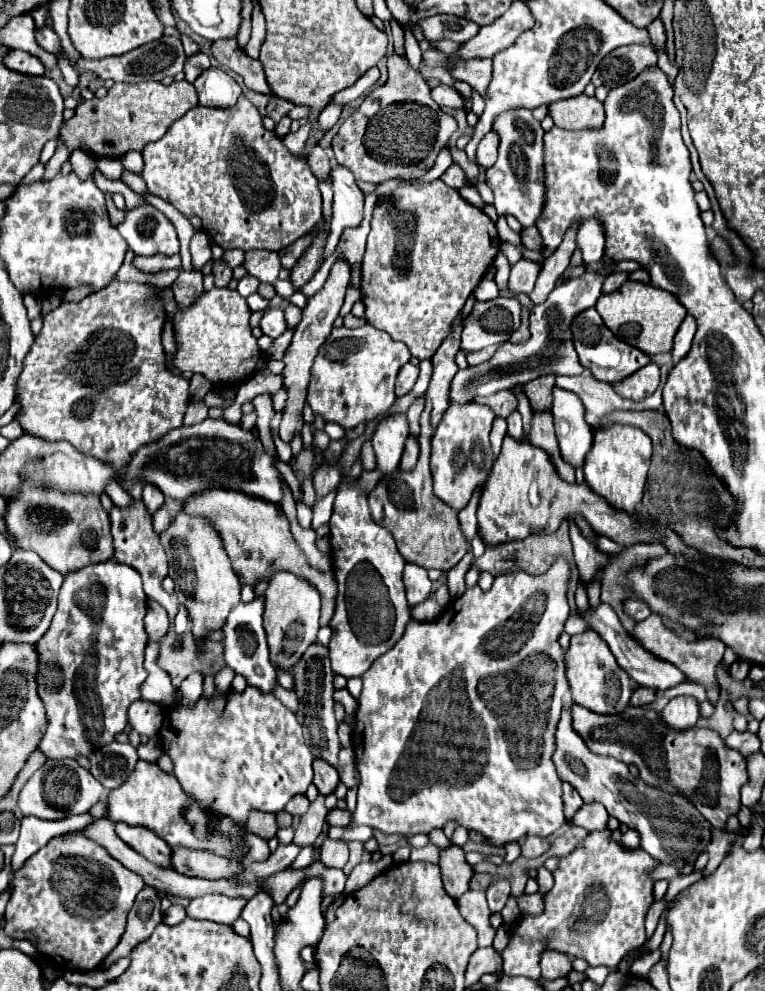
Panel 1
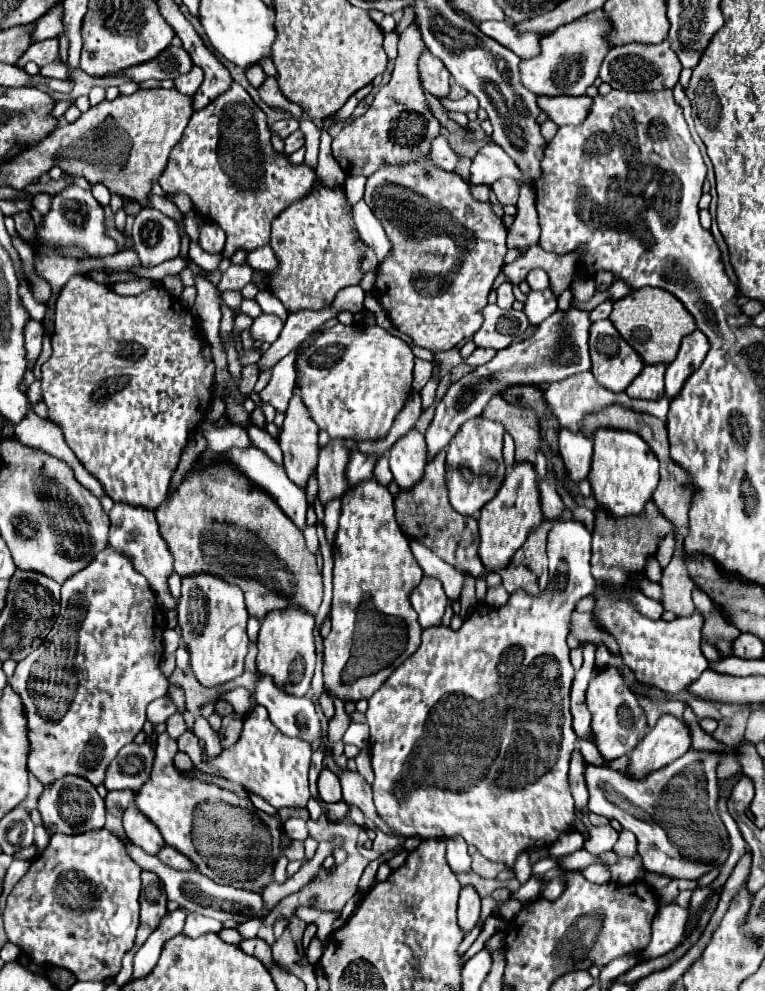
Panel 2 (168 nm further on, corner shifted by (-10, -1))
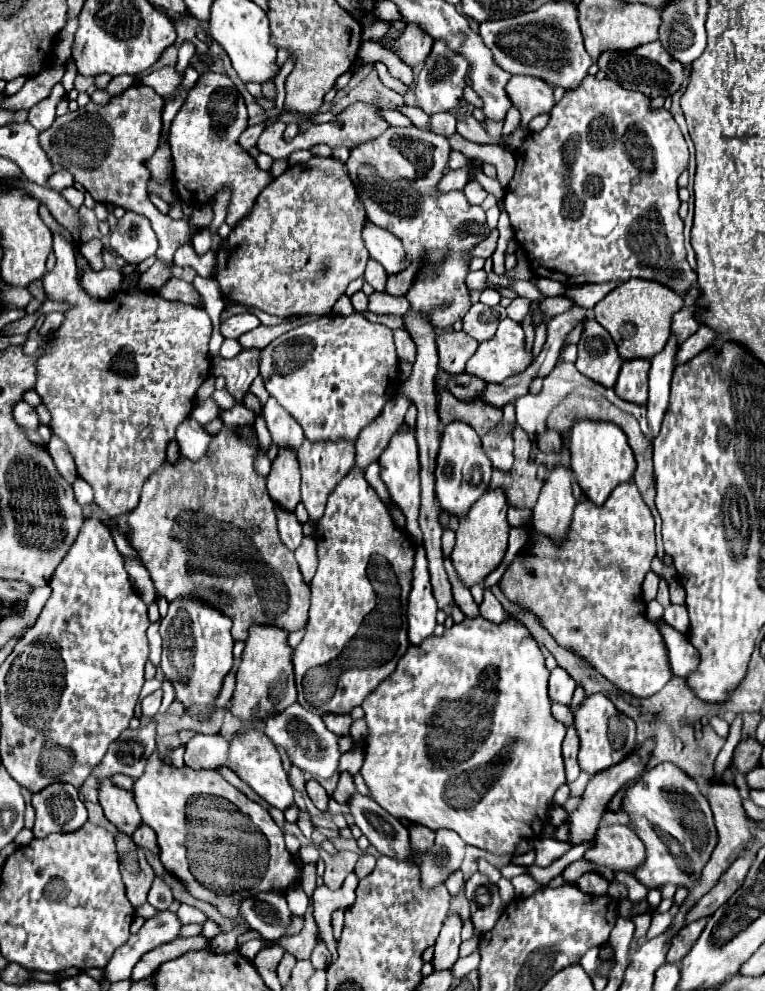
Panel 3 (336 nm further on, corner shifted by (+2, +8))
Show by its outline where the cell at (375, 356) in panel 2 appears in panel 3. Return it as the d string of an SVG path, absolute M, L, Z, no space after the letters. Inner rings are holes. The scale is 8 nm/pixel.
M329 314L297 326L283 336L275 338L273 344L261 350L261 376L265 388L277 402L303 426L305 436L317 440L349 440L355 442L359 432L371 424L383 410L383 406L397 394L399 360L393 344L393 330L383 324L373 324L359 314L339 316Z

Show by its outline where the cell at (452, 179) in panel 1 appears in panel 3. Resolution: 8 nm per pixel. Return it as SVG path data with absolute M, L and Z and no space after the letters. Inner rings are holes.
M475 180L469 182L463 192L465 192L465 196L467 196L467 200L469 200L471 204L481 204L481 202L485 200L485 194L487 194L487 192L483 190L483 186L481 186L479 182L475 182Z

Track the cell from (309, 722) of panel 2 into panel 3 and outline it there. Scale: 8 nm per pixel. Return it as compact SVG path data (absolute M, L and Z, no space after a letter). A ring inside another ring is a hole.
M299 702L287 706L279 714L269 714L265 718L265 734L277 746L285 748L291 762L295 766L299 766L301 770L305 770L309 776L329 778L337 770L337 762L339 762L339 756L341 756L341 752L337 748L337 736L327 730L327 726L323 724L319 714L315 714L311 710L305 710Z

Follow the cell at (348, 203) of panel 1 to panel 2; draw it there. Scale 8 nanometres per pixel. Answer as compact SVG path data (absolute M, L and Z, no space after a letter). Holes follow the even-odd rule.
M365 201L353 205L353 221L357 225L357 231L361 231L361 239L375 251L379 263L385 261L385 257L391 253L389 237L385 235L381 221L373 215Z

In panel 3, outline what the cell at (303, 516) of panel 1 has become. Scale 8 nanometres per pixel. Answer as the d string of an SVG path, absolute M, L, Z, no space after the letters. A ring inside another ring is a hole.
M311 536L303 538L301 548L295 550L295 558L299 562L299 568L301 568L305 582L309 582L317 570L317 550L315 550L315 540Z

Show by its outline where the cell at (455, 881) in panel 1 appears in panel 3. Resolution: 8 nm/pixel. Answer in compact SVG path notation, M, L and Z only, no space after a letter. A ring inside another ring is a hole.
M455 912L455 914L449 914L443 928L441 928L441 934L435 942L435 958L433 958L433 964L435 964L435 970L445 970L445 968L451 968L457 958L459 958L459 944L461 944L461 916Z

